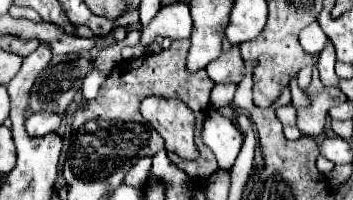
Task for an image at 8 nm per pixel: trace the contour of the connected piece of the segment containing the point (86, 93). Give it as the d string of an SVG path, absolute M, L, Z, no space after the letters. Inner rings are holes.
M90 71L90 75L88 75L88 77L84 79L84 83L82 83L82 99L86 99L86 101L94 99L96 93L98 93L98 89L100 89L100 85L104 83L104 79L106 79L104 73Z

